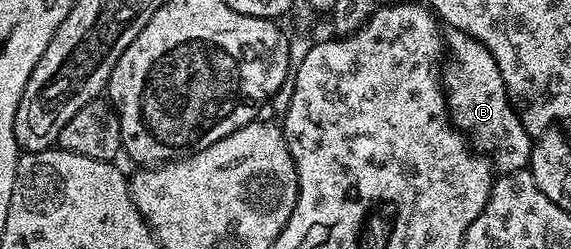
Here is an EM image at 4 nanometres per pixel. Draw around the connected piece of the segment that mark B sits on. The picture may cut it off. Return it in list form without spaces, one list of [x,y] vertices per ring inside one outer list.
[[[454,29],[448,30],[445,35],[445,47],[449,52],[449,59],[451,55],[451,64],[446,64],[445,70],[441,75],[441,82],[445,88],[445,94],[447,97],[447,110],[449,112],[449,118],[454,123],[456,129],[463,132],[464,136],[469,140],[470,146],[474,148],[476,152],[482,153],[484,156],[489,157],[490,162],[494,164],[500,172],[506,173],[508,171],[522,171],[531,162],[531,148],[533,146],[533,137],[528,134],[525,129],[525,125],[519,120],[519,115],[516,113],[515,108],[511,106],[511,99],[507,96],[507,90],[505,89],[505,81],[503,80],[503,74],[501,69],[497,65],[497,61],[493,57],[493,53],[489,53],[489,49],[483,44],[478,43],[473,37],[469,37],[463,31],[457,31]]]

